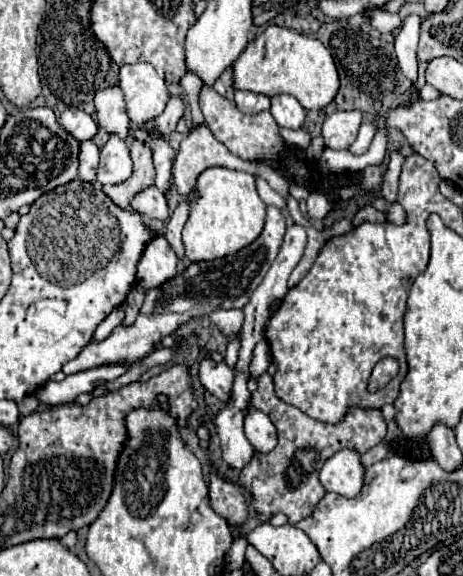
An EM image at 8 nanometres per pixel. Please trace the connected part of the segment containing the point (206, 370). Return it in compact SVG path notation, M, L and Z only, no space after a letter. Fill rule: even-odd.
M202 359L198 379L212 395L216 395L220 401L226 401L226 395L230 395L230 379L234 379L234 371L226 363Z

